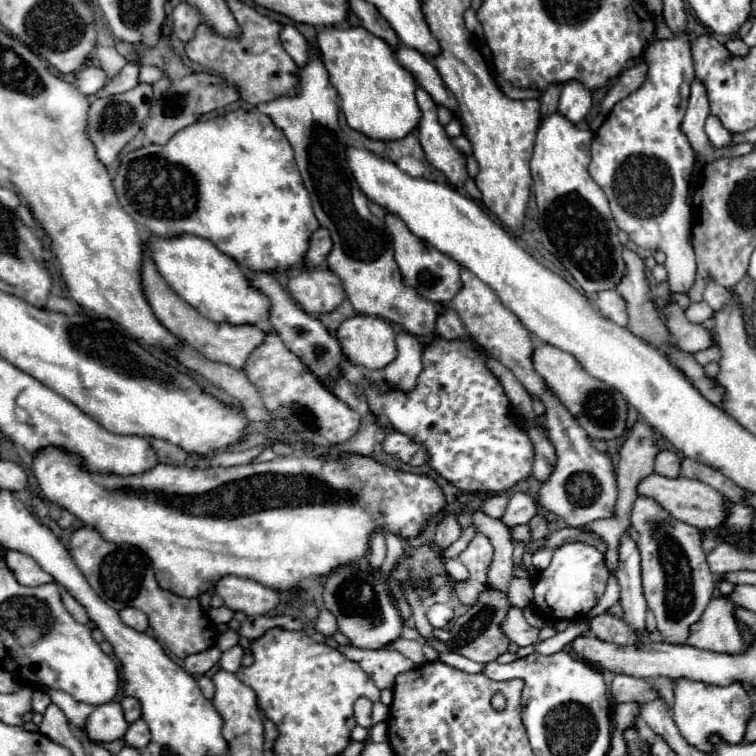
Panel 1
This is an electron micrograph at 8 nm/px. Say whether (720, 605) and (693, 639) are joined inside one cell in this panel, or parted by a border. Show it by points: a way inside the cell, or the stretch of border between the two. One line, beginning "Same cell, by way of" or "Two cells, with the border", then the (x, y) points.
Same cell, by way of (699, 634)

